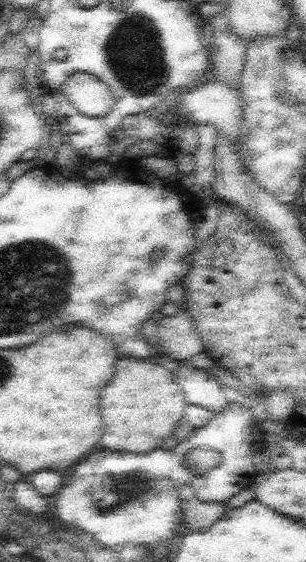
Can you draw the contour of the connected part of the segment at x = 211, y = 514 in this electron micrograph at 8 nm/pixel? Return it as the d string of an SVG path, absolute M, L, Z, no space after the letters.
M197 496L187 503L187 507L185 507L185 501L182 501L181 507L184 516L183 531L207 531L227 511L223 501L221 503L205 503Z

